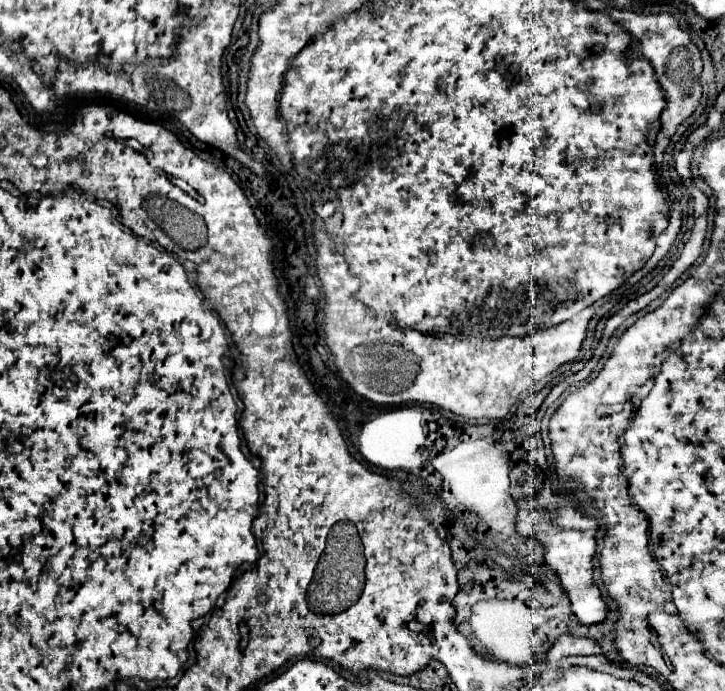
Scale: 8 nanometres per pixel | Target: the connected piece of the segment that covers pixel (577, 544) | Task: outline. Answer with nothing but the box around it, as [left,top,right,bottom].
[521,516,607,624]

